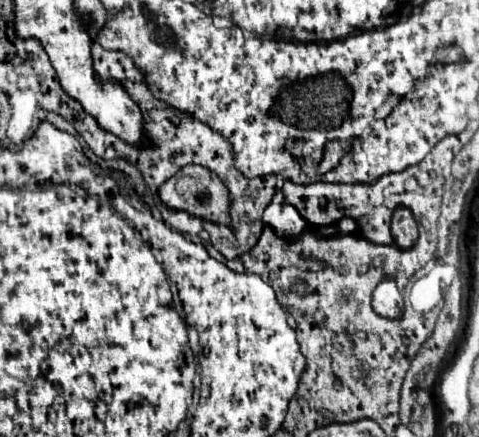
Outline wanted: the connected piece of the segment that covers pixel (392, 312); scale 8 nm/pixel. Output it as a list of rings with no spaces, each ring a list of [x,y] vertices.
[[[385,278],[373,292],[373,310],[381,318],[401,318],[403,316],[403,294],[397,290],[395,282]]]

